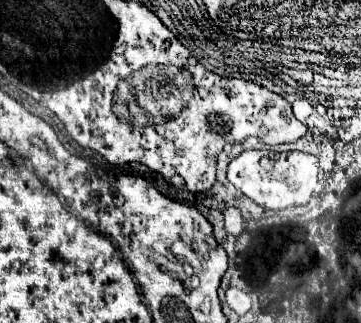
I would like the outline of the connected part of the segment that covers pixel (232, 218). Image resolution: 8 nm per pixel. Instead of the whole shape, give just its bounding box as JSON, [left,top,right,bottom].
[223,206,243,236]

